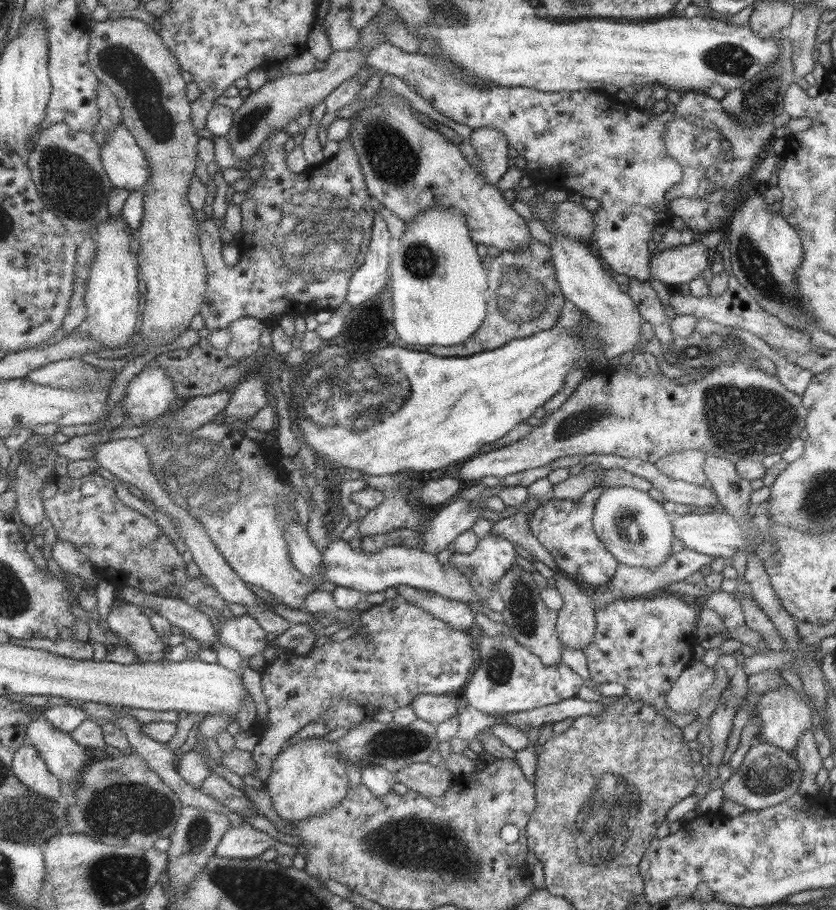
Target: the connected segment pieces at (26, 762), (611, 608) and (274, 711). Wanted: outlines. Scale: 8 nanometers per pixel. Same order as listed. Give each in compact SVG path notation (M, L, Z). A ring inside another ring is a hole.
M30 741L15 753L13 768L15 776L29 790L45 798L61 801L61 781L51 772L50 767Z
M643 596L621 597L596 608L594 619L593 638L582 648L591 684L617 682L625 688L627 698L654 706L675 726L691 724L695 714L674 713L667 706L666 694L691 662L691 630L697 620L693 604L687 606L671 596L653 600L643 600Z
M397 594L392 599L385 599L382 603L378 605L371 606L370 609L361 612L360 626L358 630L354 633L353 637L343 640L342 642L326 642L321 647L313 648L308 652L308 654L293 654L289 650L283 649L280 646L276 646L269 642L267 644L265 640L266 632L263 631L262 627L258 625L258 622L250 617L248 614L240 615L234 617L233 614L226 613L221 618L220 631L218 632L219 640L223 646L228 646L234 648L242 656L250 656L255 653L260 654L263 650L273 647L277 652L275 658L267 662L263 672L260 674L260 686L263 696L265 696L265 704L267 705L267 714L265 716L265 724L263 725L263 734L258 738L254 749L250 752L252 759L256 766L250 775L253 778L258 778L261 782L267 781L268 774L271 774L271 765L274 764L274 758L287 746L287 740L289 737L293 736L298 730L303 730L303 726L309 722L322 722L327 725L329 730L334 730L337 726L345 726L349 723L354 723L357 726L359 723L367 722L373 720L373 715L385 708L385 710L398 709L402 706L407 706L413 697L417 697L422 694L432 694L432 695L447 695L451 692L457 692L459 686L463 686L473 670L473 650L471 650L471 642L467 636L465 636L465 631L455 630L451 628L446 622L435 618L429 611L423 610L422 607L415 606L414 603L407 602L406 599Z

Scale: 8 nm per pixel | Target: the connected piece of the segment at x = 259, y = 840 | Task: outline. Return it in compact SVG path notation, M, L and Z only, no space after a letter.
M247 823L229 828L218 843L214 856L217 858L255 858L265 850L272 849L277 842L262 831Z

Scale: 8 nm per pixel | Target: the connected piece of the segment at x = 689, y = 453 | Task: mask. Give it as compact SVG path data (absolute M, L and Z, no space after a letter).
M683 450L665 455L657 462L654 462L654 465L659 472L673 480L681 480L691 485L703 486L706 480L702 469L705 457L706 453L700 450Z

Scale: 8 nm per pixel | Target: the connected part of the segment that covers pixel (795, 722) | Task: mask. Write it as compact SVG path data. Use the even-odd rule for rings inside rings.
M790 686L765 692L765 694L761 696L759 702L755 704L753 714L749 718L755 715L759 716L761 722L760 730L756 732L756 735L761 735L770 745L788 752L791 752L797 746L798 738L800 738L804 730L808 728L814 729L811 725L811 708L805 705L803 700L799 697L799 694Z

